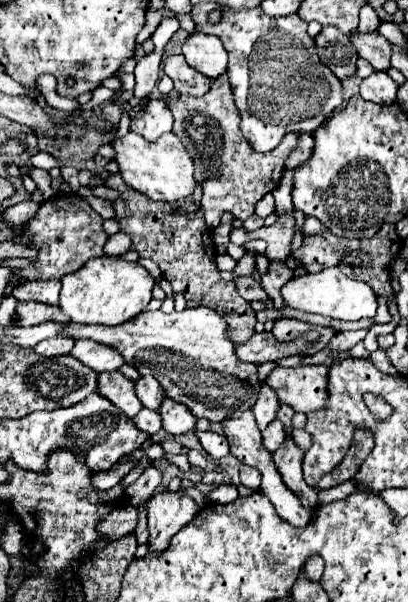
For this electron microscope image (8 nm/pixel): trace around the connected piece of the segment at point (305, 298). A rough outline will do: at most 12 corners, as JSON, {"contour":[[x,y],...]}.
{"contour":[[338,268],[292,278],[290,308],[336,320],[374,318],[366,282]]}

